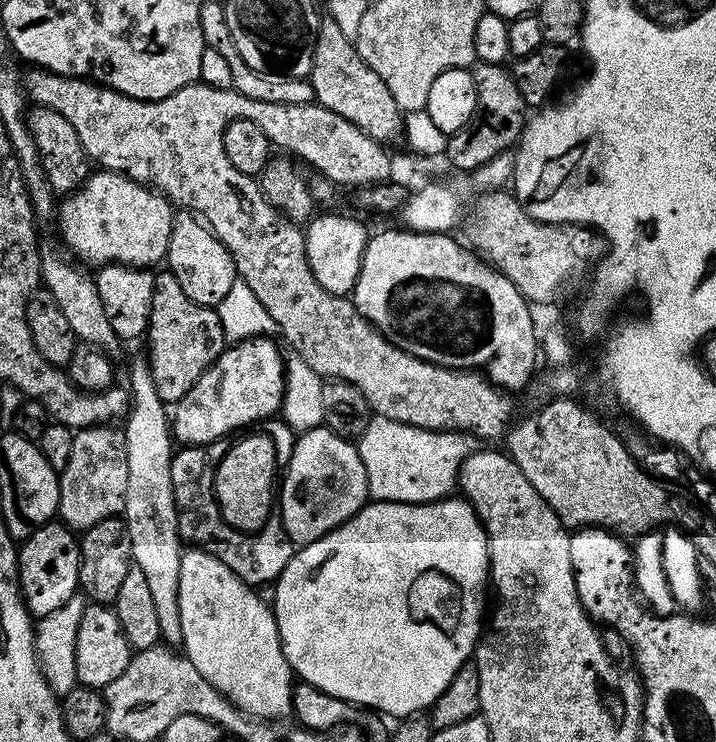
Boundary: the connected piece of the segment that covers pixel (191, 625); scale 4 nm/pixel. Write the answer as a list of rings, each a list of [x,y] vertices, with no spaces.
[[[189,547],[180,553],[178,574],[178,612],[182,614],[183,655],[188,661],[234,706],[251,716],[263,716],[265,720],[278,720],[293,715],[292,689],[294,673],[284,653],[278,634],[275,611],[269,601],[253,585],[242,582],[230,566],[204,549]]]

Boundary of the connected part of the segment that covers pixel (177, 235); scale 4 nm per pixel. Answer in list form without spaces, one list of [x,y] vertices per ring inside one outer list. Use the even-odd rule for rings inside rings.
[[[180,210],[172,217],[170,246],[166,257],[167,271],[178,278],[182,291],[194,302],[216,308],[226,298],[230,286],[238,279],[230,250],[212,233],[211,228],[194,212]]]

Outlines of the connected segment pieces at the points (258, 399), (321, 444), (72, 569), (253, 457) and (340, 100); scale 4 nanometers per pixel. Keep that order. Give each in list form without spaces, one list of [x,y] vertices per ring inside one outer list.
[[[257,336],[225,347],[202,378],[175,404],[170,416],[173,437],[184,446],[212,444],[225,439],[227,432],[275,417],[284,402],[286,383],[286,360],[280,357],[281,345],[277,344],[268,336]]]
[[[321,426],[299,433],[287,460],[288,469],[282,472],[284,485],[281,483],[278,488],[278,519],[283,522],[293,545],[306,545],[332,532],[339,524],[345,524],[355,512],[359,512],[369,499],[366,466],[362,466],[359,447],[353,441],[334,434],[329,428]]]
[[[49,522],[18,548],[20,561],[20,592],[24,595],[24,605],[33,617],[39,618],[58,610],[71,596],[77,595],[80,579],[80,546],[73,529],[60,522]]]
[[[266,432],[250,434],[229,445],[216,468],[213,492],[220,513],[232,528],[240,532],[257,532],[271,519],[276,494],[274,476],[278,474],[276,460],[279,458],[280,454],[274,450],[274,442]]]
[[[324,18],[320,21],[310,79],[315,103],[340,114],[383,146],[390,145],[391,140],[401,139],[404,116],[398,102],[394,102],[394,94],[390,94],[386,82],[382,82],[382,78],[378,78],[378,74],[366,66],[358,54],[353,37],[342,30],[339,20]]]

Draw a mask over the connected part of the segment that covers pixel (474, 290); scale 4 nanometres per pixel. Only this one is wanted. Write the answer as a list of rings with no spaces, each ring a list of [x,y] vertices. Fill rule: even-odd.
[[[388,228],[385,232],[373,231],[369,235],[368,245],[362,258],[362,270],[358,274],[358,282],[354,286],[354,290],[350,294],[352,305],[356,307],[356,311],[363,314],[387,340],[394,342],[394,346],[398,346],[426,362],[440,364],[444,368],[461,370],[484,370],[488,364],[486,375],[496,387],[503,388],[509,394],[516,394],[519,388],[526,387],[536,372],[536,364],[538,368],[538,345],[534,334],[534,318],[530,318],[530,302],[520,293],[518,286],[514,286],[514,282],[510,282],[510,278],[503,276],[500,271],[492,267],[491,263],[481,259],[475,251],[465,247],[459,239],[456,241],[455,235],[446,232],[410,232],[397,228]]]

